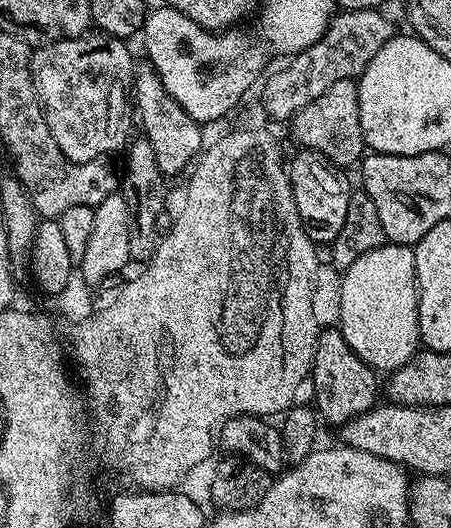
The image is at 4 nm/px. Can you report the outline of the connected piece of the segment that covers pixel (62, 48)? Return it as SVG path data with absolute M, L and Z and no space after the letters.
M101 32L95 33L95 38L91 36L83 36L81 38L66 38L63 42L51 42L41 51L42 55L37 55L36 69L34 70L34 87L37 90L38 101L41 103L43 115L46 117L48 128L51 130L52 136L59 145L60 152L64 157L72 163L97 163L105 154L114 154L118 149L121 151L127 145L126 138L126 113L132 110L132 91L134 88L134 76L136 73L136 61L130 55L130 50L125 41L120 38L112 38Z

